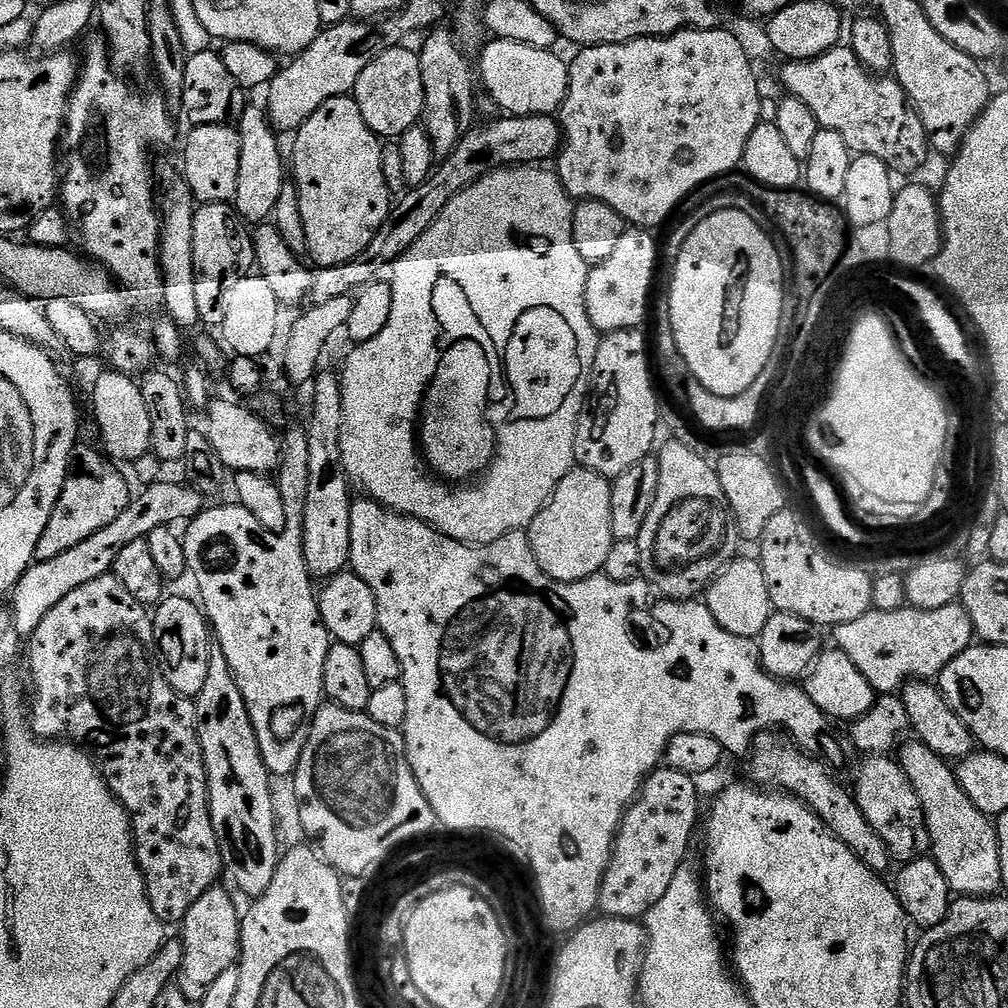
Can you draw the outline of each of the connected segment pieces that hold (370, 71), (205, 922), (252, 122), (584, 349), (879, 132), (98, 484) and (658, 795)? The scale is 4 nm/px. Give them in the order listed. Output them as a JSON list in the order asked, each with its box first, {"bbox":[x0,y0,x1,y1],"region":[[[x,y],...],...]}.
[{"bbox":[354,46,424,138],"region":[[[397,46],[378,54],[358,74],[354,99],[366,126],[381,138],[399,138],[421,123],[424,114],[424,87],[422,86],[422,66],[420,57],[408,46]]]},{"bbox":[174,886,241,1006],"region":[[[223,886],[206,890],[194,906],[185,914],[182,921],[184,936],[184,957],[182,966],[174,977],[175,987],[186,994],[193,1006],[199,1005],[202,998],[210,991],[210,986],[226,970],[237,967],[240,958],[240,921],[241,909],[236,909],[232,896]]]},{"bbox":[234,107,286,226],"region":[[[245,107],[244,113],[238,117],[238,131],[242,142],[242,158],[238,165],[238,190],[234,207],[245,222],[259,226],[273,219],[278,206],[278,194],[282,194],[282,186],[286,182],[286,156],[280,153],[281,137],[268,121],[268,113],[263,107]]]},{"bbox":[339,166,598,544],"region":[[[513,166],[511,168],[497,168],[495,172],[488,172],[478,182],[474,182],[469,188],[464,188],[454,199],[442,210],[442,214],[432,223],[430,230],[414,242],[406,254],[396,259],[394,271],[390,277],[392,293],[394,294],[394,310],[390,310],[390,322],[386,322],[386,330],[378,334],[378,338],[370,338],[370,342],[357,344],[351,350],[352,353],[344,360],[344,372],[339,373],[340,385],[342,386],[342,414],[344,415],[344,429],[340,435],[342,446],[342,462],[348,475],[349,481],[357,489],[361,488],[363,495],[370,500],[376,500],[385,508],[398,512],[402,516],[413,516],[415,520],[421,520],[431,528],[436,528],[442,534],[450,538],[460,540],[464,544],[489,544],[498,538],[502,538],[511,532],[518,532],[527,529],[532,519],[548,505],[548,499],[554,494],[558,482],[566,478],[566,474],[572,471],[576,464],[574,454],[574,442],[576,441],[576,427],[580,421],[580,414],[584,411],[584,401],[588,395],[588,389],[592,383],[592,367],[596,357],[596,345],[598,333],[596,327],[590,322],[590,314],[586,314],[586,282],[588,281],[588,269],[590,267],[578,254],[578,246],[574,246],[574,230],[572,229],[572,210],[574,201],[568,191],[562,186],[560,177],[555,171],[544,166]]]},{"bbox":[783,46,930,174],"region":[[[837,46],[813,60],[793,60],[783,66],[783,91],[806,102],[814,110],[820,127],[838,130],[853,153],[874,155],[896,174],[918,171],[930,156],[922,122],[900,83],[887,75],[870,72],[851,47]]]},{"bbox":[36,443,130,560],"region":[[[77,443],[76,449],[72,451],[74,463],[54,506],[54,514],[50,514],[50,522],[46,522],[42,538],[38,538],[36,560],[58,558],[58,554],[78,546],[78,542],[86,542],[90,534],[98,534],[102,526],[110,526],[110,522],[114,522],[114,518],[126,510],[130,491],[123,474],[116,469],[119,467],[99,447],[91,448],[84,443]]]},{"bbox":[599,766,700,921],"region":[[[667,766],[656,768],[644,780],[638,799],[624,813],[620,831],[616,834],[616,845],[612,848],[612,861],[600,884],[599,911],[605,917],[617,916],[623,920],[639,921],[647,917],[649,910],[661,900],[662,894],[670,890],[674,874],[685,867],[688,847],[692,844],[692,835],[696,832],[696,819],[700,816],[700,792],[696,789],[697,781]]]}]

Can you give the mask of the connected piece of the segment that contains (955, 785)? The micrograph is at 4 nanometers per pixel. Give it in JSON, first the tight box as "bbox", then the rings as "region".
{"bbox":[899,738,1002,896],"region":[[[916,738],[901,743],[899,752],[899,766],[906,778],[910,778],[918,802],[922,802],[931,859],[942,870],[949,889],[960,896],[997,895],[1002,887],[1002,866],[995,823],[970,802],[949,761],[934,754],[934,750]]]}

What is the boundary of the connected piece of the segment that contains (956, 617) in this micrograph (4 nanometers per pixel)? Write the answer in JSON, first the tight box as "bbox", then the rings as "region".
{"bbox":[833,602,974,694],"region":[[[960,602],[941,606],[939,610],[918,610],[911,606],[889,612],[873,610],[862,614],[862,618],[854,618],[854,622],[837,625],[833,632],[839,651],[844,652],[846,658],[850,658],[850,662],[858,666],[858,670],[862,670],[862,678],[866,678],[866,682],[870,682],[870,686],[878,694],[899,693],[909,680],[939,677],[940,671],[946,665],[954,662],[958,654],[962,654],[974,644],[972,619]]]}

